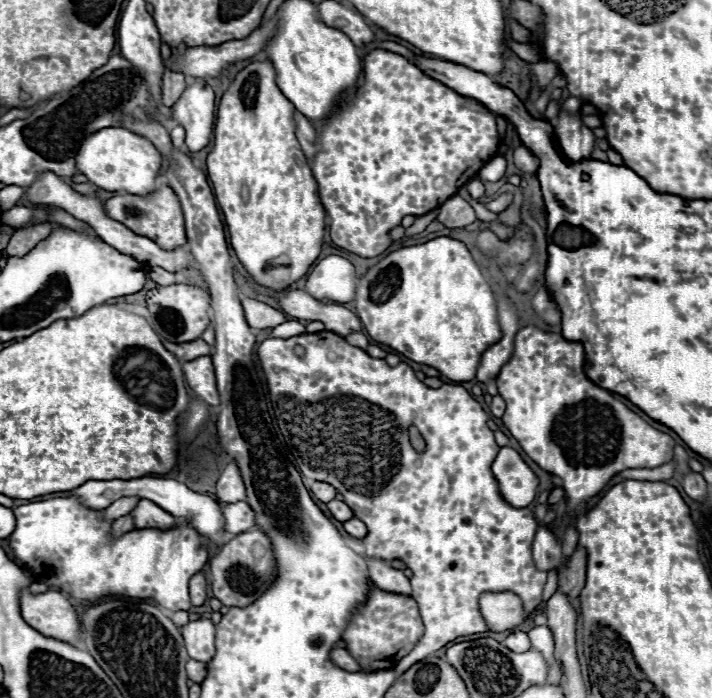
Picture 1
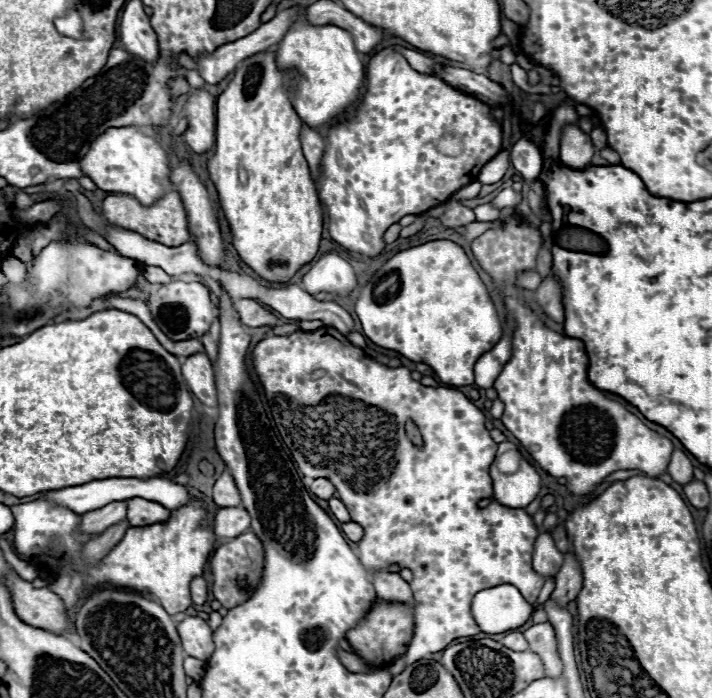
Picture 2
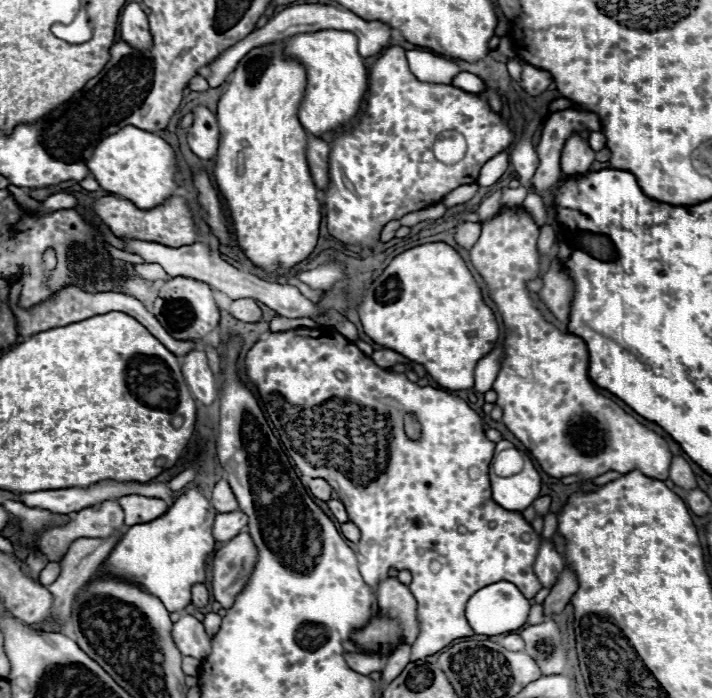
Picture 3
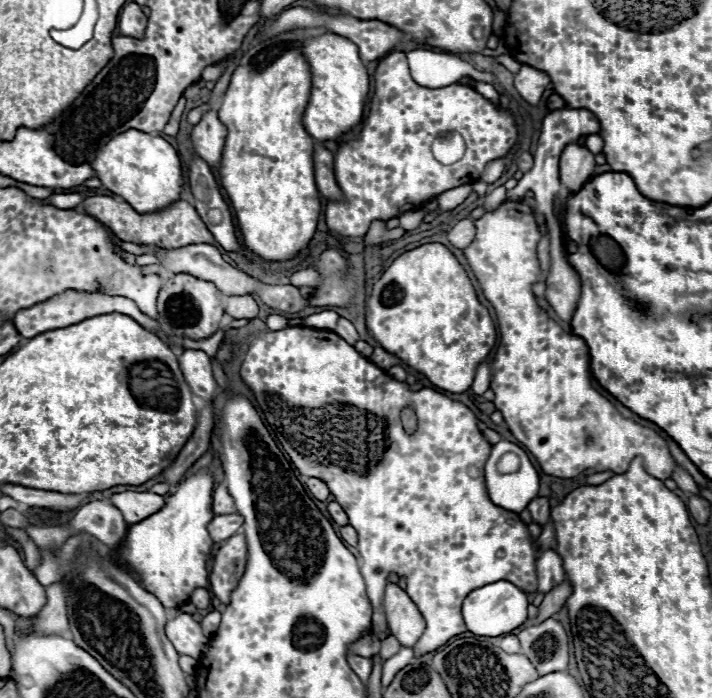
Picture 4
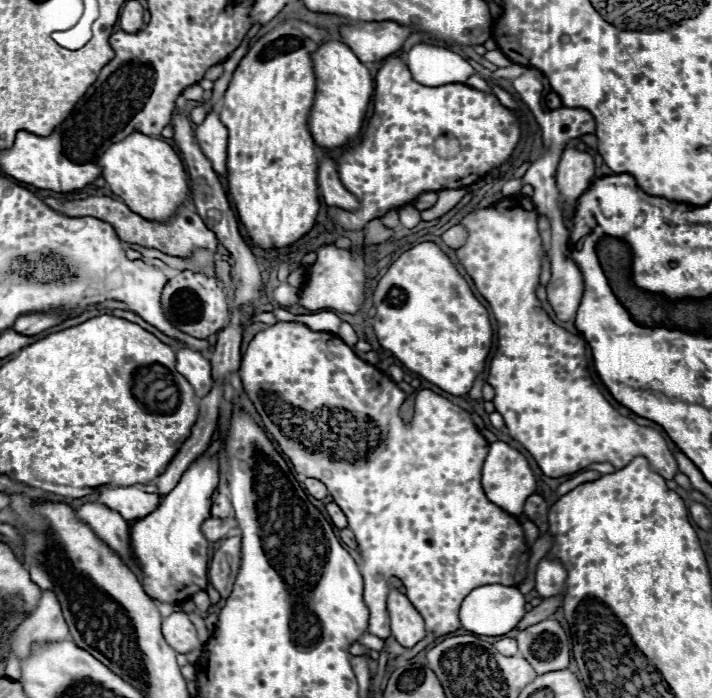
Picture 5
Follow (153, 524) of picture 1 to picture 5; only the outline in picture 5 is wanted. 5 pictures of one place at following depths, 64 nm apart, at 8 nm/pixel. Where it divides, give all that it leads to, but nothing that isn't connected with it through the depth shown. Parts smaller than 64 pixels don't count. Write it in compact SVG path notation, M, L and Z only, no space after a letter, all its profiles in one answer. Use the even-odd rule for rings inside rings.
M136 486L104 490L98 494L96 502L118 512L124 520L136 520L148 516L160 504L160 496L138 490Z

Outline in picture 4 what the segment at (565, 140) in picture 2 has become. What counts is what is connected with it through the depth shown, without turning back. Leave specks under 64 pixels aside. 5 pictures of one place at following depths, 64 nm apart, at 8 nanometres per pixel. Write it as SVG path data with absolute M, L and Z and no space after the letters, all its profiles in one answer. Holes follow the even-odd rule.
M572 142L564 148L560 158L560 182L570 192L576 194L594 174L594 154Z

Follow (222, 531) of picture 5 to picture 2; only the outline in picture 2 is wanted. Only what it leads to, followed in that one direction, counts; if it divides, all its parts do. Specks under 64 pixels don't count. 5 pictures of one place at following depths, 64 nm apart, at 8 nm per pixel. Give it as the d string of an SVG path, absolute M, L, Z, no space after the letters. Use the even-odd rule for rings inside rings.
M220 508L214 518L214 534L218 538L236 538L250 528L250 514L242 508Z

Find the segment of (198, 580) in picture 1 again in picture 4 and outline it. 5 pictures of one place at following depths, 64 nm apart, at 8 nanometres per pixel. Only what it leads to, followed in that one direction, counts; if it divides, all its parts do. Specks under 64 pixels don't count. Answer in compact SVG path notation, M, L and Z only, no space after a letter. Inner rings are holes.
M198 588L198 590L192 592L190 602L192 602L196 608L208 608L208 606L210 606L210 592L208 592L206 588Z

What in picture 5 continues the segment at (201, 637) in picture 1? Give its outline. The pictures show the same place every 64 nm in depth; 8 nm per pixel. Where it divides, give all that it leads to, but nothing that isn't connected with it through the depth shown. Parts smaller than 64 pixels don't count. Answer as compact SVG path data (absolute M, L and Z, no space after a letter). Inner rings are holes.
M174 612L162 620L162 634L166 642L180 654L200 648L202 642L196 636L194 624L188 620L186 612Z

